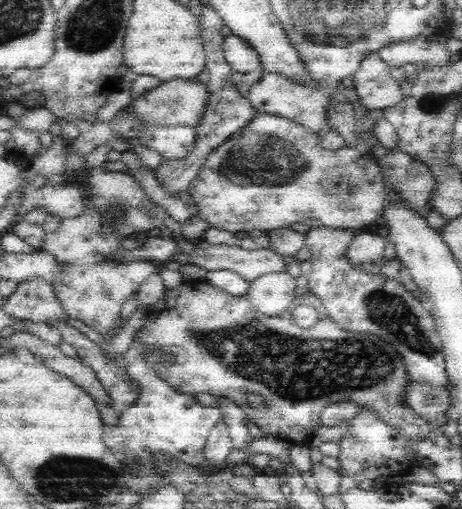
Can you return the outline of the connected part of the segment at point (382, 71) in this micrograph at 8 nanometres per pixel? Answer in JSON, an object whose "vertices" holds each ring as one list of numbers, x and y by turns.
{"vertices":[[373,52,363,58,359,68,355,71,355,74,353,74,353,88,359,97,359,105,364,110,383,110,402,102,405,96,403,93,405,87,392,78,389,68,390,66,387,66,387,64,382,61,378,53]]}

